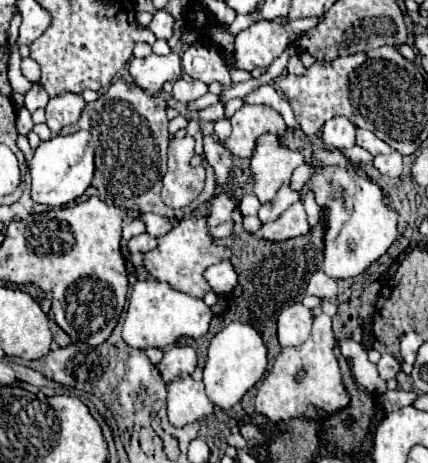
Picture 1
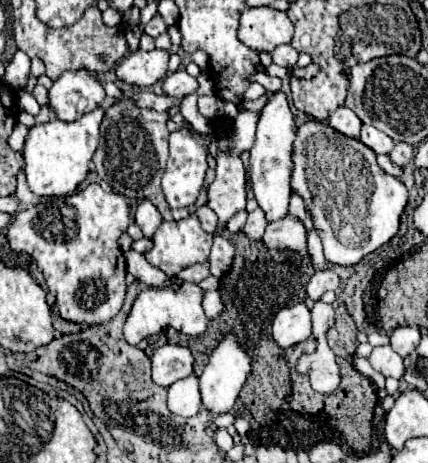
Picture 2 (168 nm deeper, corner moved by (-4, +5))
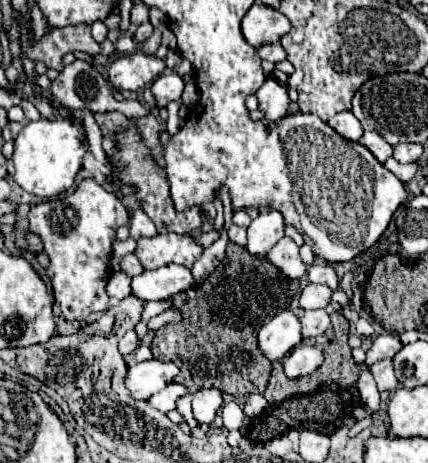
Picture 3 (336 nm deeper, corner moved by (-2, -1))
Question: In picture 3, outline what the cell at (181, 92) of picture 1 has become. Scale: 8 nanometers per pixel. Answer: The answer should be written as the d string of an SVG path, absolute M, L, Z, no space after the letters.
M176 72L162 74L152 82L150 90L152 90L154 98L156 98L156 104L166 106L172 100L180 100L182 90L184 90L184 80Z

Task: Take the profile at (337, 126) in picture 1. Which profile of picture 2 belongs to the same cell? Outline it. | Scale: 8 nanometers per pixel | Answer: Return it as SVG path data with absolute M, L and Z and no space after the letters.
M338 108L330 118L328 118L328 126L332 126L334 130L338 130L344 136L350 138L358 138L360 136L360 118L350 110L350 108Z

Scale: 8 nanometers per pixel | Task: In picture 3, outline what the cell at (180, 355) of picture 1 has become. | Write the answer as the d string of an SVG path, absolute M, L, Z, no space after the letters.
M148 360L148 362L130 362L128 372L124 376L124 386L136 400L146 400L152 394L156 394L160 388L170 384L174 376L178 376L180 368L174 362L160 362L160 360Z

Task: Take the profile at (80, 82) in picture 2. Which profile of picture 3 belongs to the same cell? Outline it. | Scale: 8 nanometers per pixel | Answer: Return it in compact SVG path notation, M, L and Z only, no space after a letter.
M74 60L72 64L64 66L64 70L58 74L56 80L52 80L52 86L50 86L50 92L52 96L62 102L66 108L70 110L76 110L76 108L88 108L92 112L108 112L108 110L120 110L124 112L126 116L146 116L150 110L140 104L138 100L124 100L124 102L118 102L112 94L112 88L110 84L104 80L104 76L98 72L98 68L90 62L84 62L84 60Z

